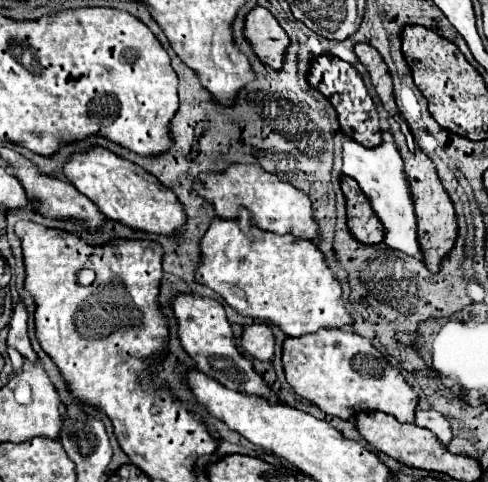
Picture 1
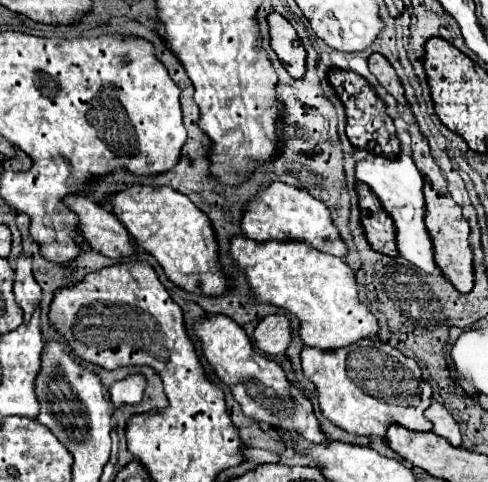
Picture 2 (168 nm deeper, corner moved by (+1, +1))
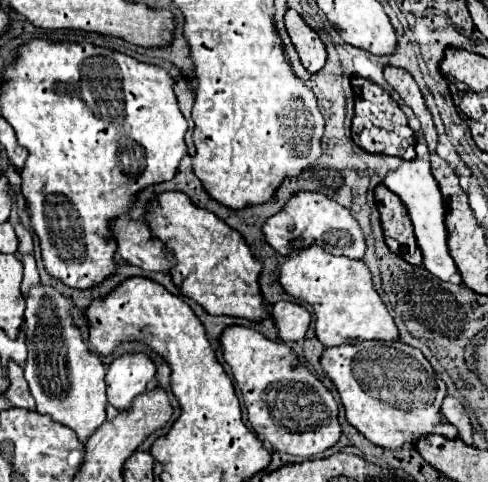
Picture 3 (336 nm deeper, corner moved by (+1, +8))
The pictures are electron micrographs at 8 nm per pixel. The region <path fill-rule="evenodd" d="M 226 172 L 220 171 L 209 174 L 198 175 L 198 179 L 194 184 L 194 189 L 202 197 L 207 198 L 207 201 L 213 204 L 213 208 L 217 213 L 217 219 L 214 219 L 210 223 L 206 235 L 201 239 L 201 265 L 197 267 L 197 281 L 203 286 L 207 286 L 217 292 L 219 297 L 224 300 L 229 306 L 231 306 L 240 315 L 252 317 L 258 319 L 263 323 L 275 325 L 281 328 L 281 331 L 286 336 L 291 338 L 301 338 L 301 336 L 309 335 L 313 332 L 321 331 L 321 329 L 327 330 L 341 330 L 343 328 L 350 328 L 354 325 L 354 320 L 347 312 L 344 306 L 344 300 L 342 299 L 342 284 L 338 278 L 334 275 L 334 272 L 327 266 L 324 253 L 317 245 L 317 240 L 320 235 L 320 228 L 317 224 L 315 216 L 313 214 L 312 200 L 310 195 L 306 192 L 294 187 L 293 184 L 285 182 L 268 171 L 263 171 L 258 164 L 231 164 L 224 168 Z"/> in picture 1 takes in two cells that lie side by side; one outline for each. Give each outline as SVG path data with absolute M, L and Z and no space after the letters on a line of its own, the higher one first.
M231 164L224 168L226 172L220 171L209 174L198 175L198 179L194 184L194 189L207 201L213 204L213 208L217 213L217 217L222 219L237 220L240 217L241 209L247 210L250 214L250 221L253 226L260 228L266 232L279 235L292 235L296 238L311 240L317 242L320 235L320 228L313 214L312 200L306 192L294 187L293 184L285 182L268 171L263 171L258 164Z
M241 209L239 214L237 220L217 217L202 237L201 265L197 267L200 284L217 292L240 315L275 325L291 338L298 339L321 329L341 330L354 325L351 314L344 306L342 284L327 266L324 253L315 241L260 230L252 225L247 210Z

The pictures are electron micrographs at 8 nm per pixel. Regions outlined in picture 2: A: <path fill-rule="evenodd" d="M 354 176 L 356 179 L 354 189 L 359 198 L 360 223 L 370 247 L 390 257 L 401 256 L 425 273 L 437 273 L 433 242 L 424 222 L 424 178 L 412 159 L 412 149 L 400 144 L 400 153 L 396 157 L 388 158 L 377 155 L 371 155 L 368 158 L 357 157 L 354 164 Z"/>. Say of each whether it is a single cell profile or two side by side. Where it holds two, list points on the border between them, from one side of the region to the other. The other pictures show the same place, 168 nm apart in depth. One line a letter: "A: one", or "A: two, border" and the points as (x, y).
A: two, border (356, 182), (364, 182), (368, 186), (392, 221), (398, 255)

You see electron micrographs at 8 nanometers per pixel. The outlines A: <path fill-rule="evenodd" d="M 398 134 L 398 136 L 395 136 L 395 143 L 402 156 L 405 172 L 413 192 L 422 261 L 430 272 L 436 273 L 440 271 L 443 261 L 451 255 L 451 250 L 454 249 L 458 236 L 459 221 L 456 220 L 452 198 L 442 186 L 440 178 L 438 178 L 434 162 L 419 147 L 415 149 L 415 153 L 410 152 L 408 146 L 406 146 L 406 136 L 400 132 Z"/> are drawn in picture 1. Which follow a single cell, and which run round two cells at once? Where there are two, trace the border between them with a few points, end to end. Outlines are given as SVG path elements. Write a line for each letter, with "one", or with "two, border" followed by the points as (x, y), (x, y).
A: one

